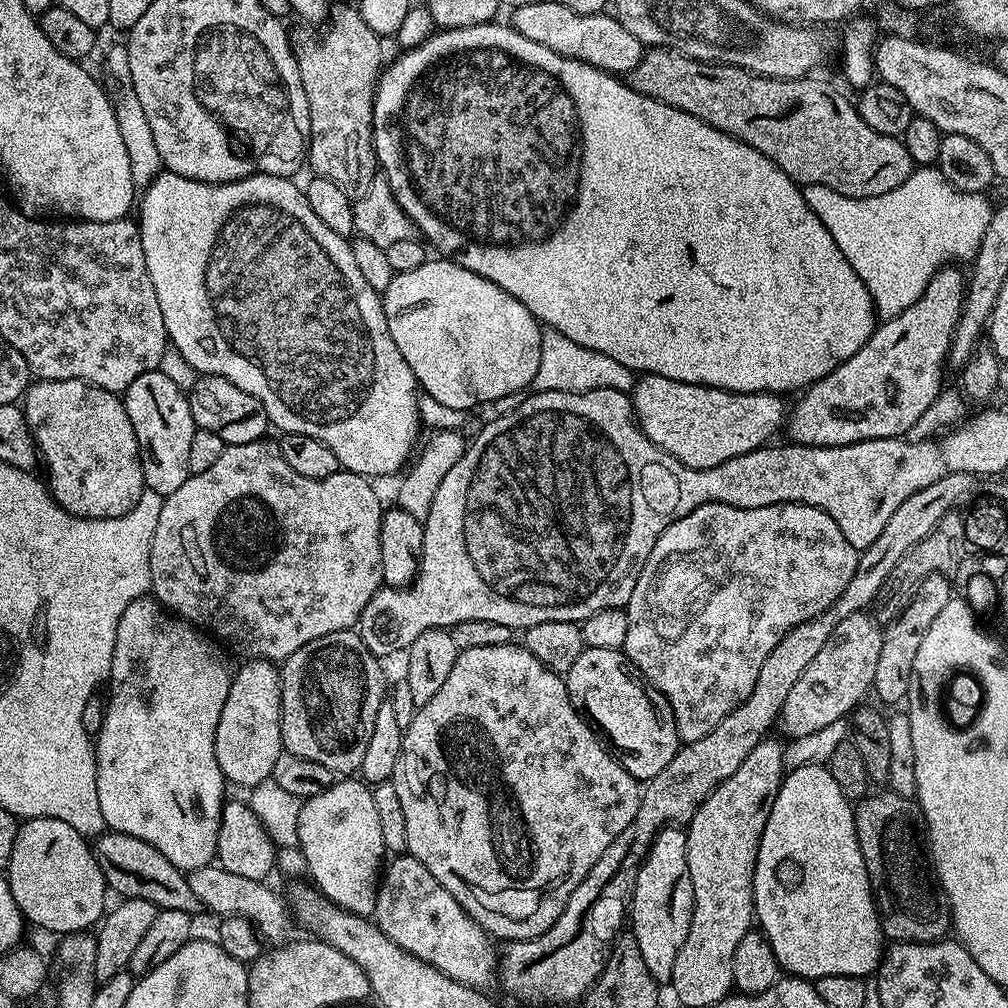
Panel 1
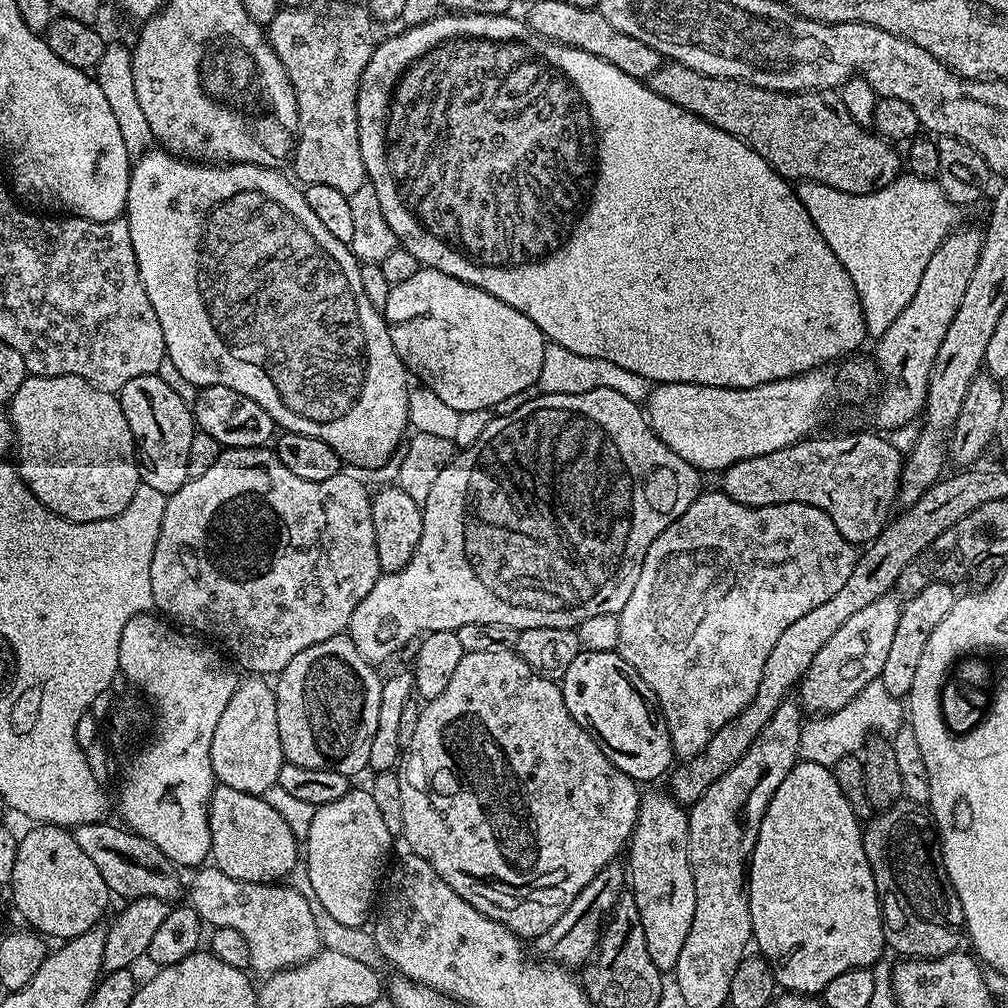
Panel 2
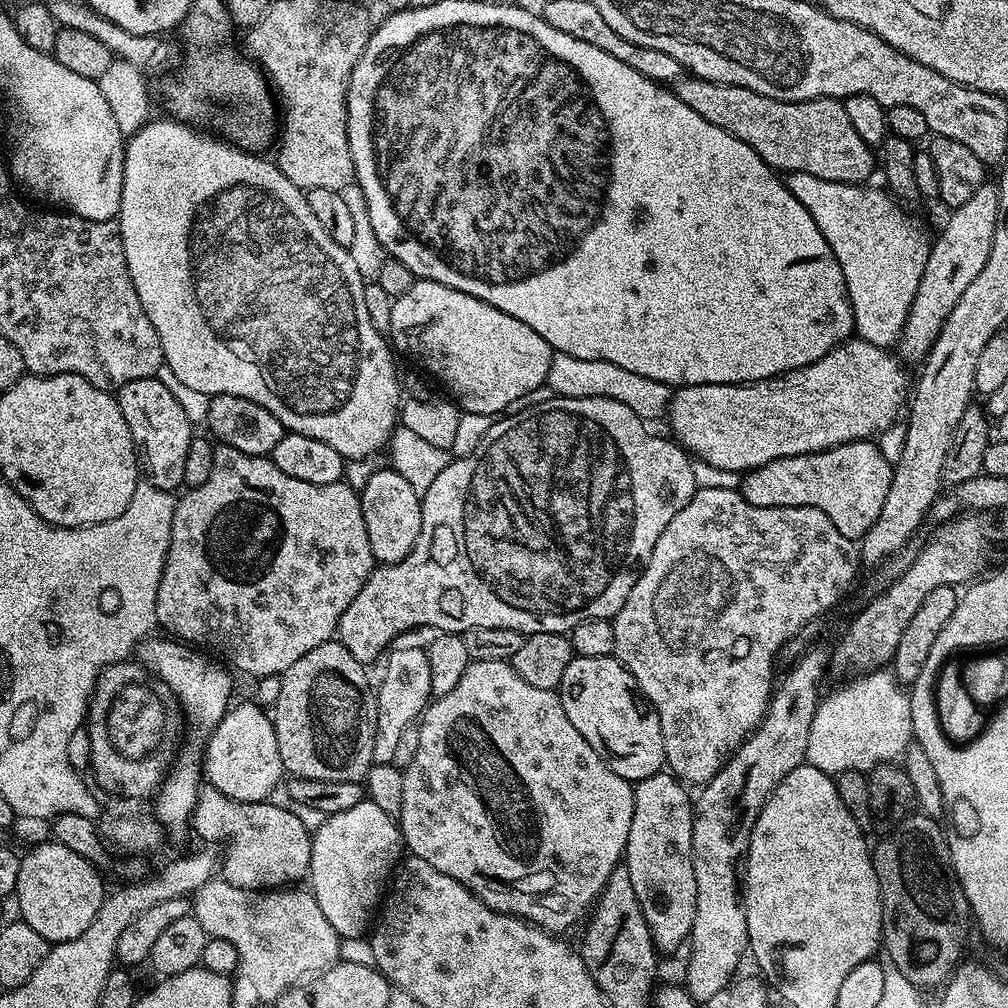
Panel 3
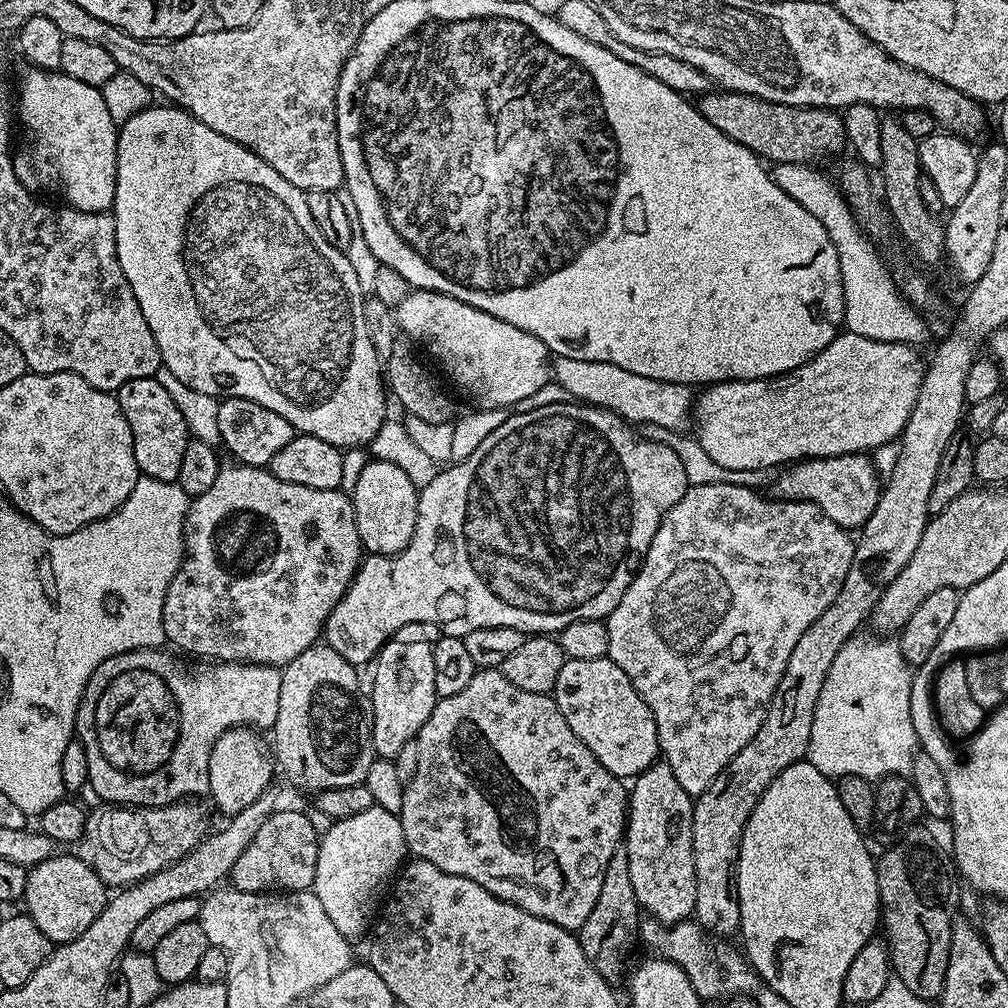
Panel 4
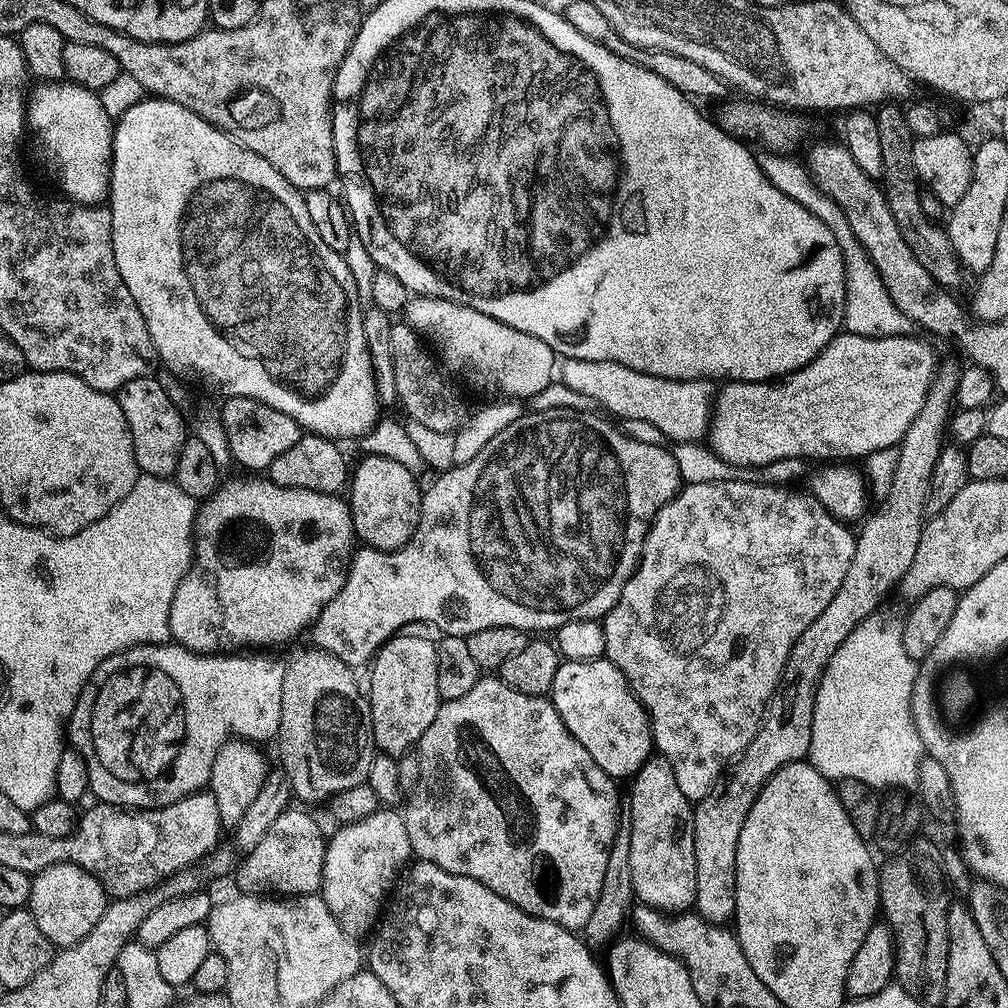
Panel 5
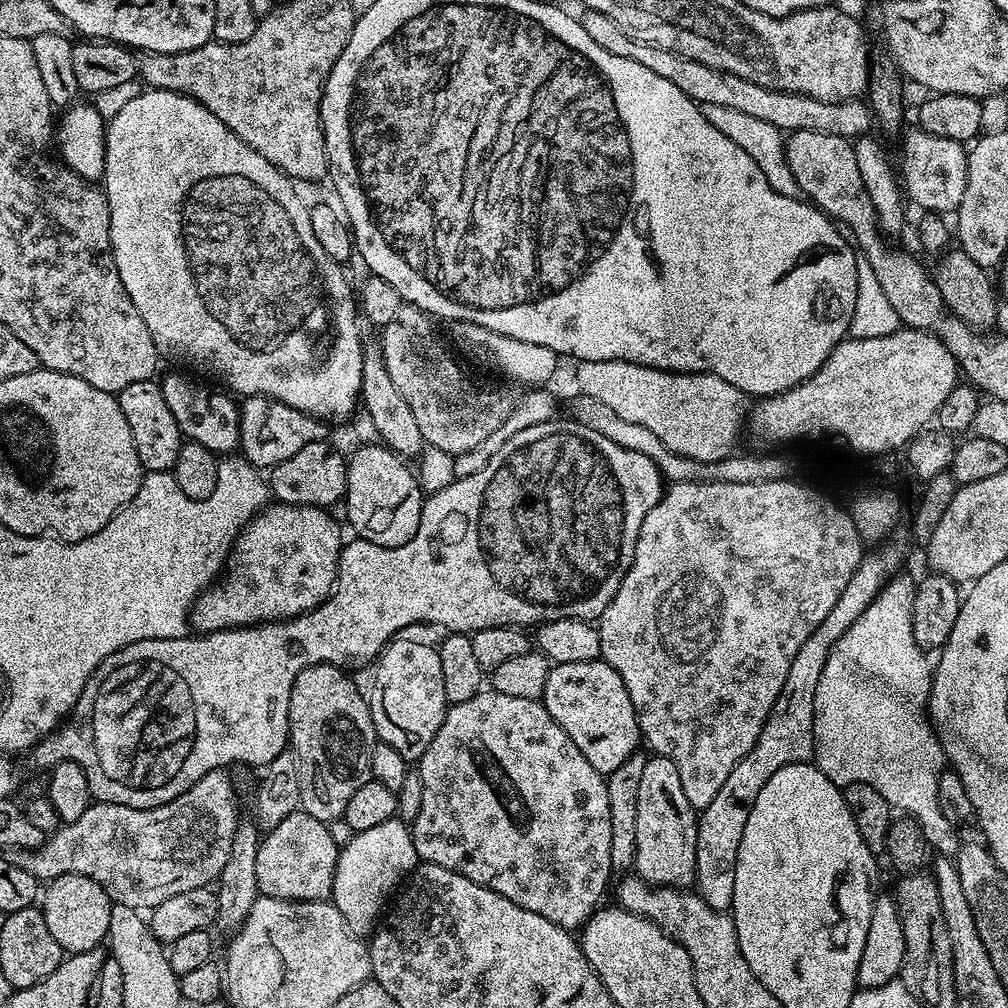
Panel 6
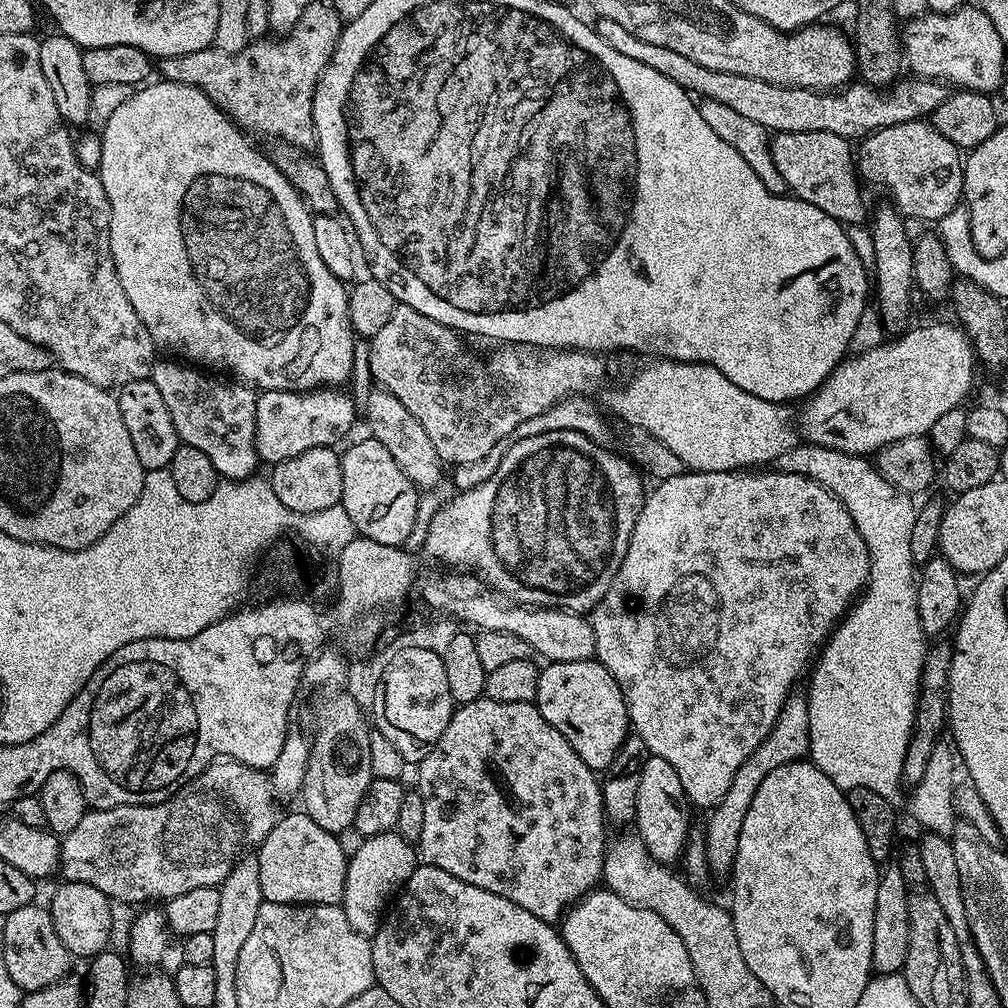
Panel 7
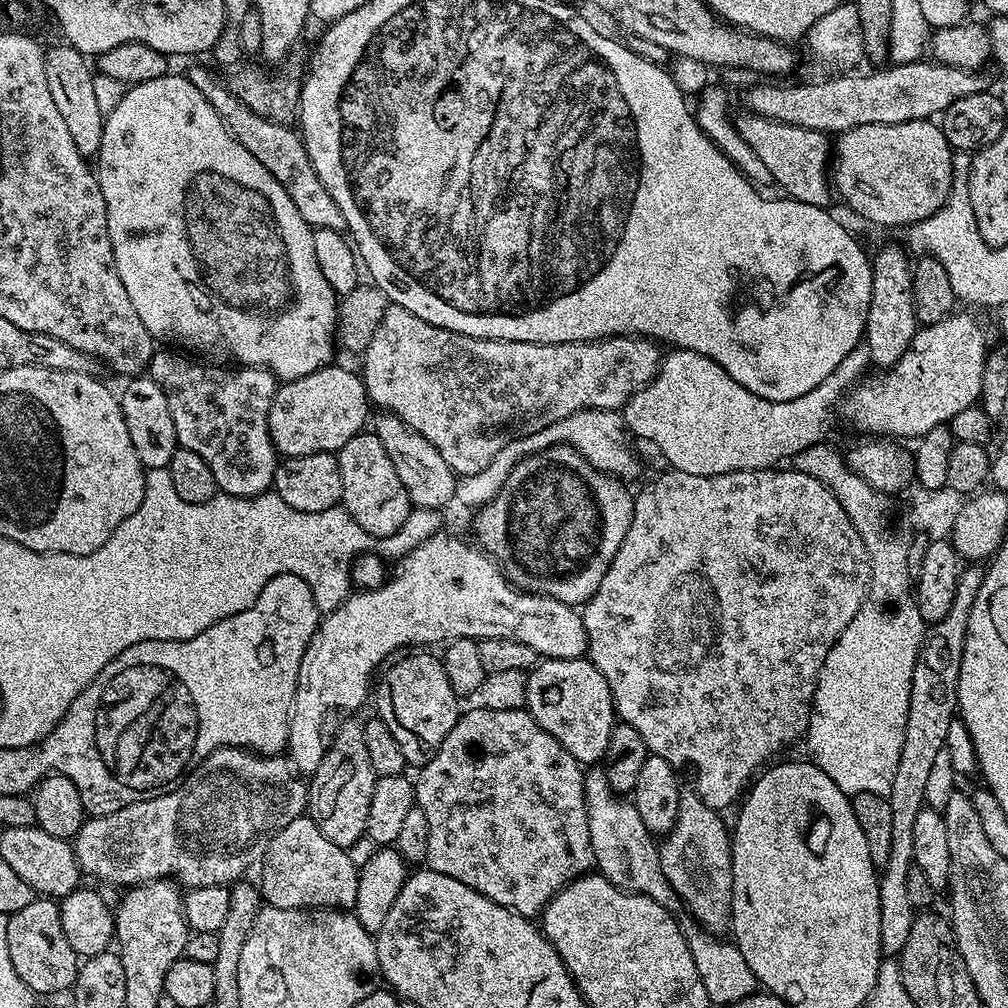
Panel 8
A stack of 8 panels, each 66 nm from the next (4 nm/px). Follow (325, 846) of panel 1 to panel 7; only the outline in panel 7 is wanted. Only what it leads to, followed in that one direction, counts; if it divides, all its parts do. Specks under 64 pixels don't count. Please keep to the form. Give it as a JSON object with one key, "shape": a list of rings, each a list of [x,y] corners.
{"shape":[[[395,830],[369,836],[361,839],[359,843],[356,853],[352,852],[347,857],[348,868],[345,871],[342,907],[346,914],[346,922],[350,922],[350,926],[354,926],[358,934],[371,938],[380,928],[386,905],[403,889],[412,871],[418,867],[418,852]]]}

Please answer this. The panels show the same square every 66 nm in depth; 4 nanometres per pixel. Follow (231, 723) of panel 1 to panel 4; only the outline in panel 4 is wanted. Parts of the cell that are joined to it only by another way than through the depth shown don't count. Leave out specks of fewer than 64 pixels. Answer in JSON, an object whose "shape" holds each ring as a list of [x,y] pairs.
{"shape":[[[228,728],[220,735],[218,742],[214,742],[214,750],[210,750],[210,766],[208,767],[208,782],[210,800],[216,803],[216,808],[220,812],[225,812],[225,817],[237,816],[250,802],[254,802],[264,793],[267,788],[273,787],[272,768],[274,772],[274,752],[263,740],[261,733],[257,729],[249,728]]]}

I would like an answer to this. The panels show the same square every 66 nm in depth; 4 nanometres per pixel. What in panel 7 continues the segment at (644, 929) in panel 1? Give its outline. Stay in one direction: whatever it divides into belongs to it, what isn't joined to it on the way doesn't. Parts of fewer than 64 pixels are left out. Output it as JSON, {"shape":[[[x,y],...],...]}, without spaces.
{"shape":[[[649,755],[646,766],[642,766],[642,779],[638,781],[638,802],[636,803],[635,831],[646,850],[660,864],[675,865],[683,857],[684,849],[690,839],[688,832],[688,797],[682,790],[674,766],[666,758]]]}

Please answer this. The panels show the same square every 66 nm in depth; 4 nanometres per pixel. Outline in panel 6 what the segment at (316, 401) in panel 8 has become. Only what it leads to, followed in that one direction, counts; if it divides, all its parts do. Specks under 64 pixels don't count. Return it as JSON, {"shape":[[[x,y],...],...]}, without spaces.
{"shape":[[[246,396],[239,401],[240,410],[240,447],[243,459],[261,470],[270,470],[278,462],[286,462],[293,454],[298,454],[302,446],[310,442],[328,440],[329,425],[317,416],[294,410],[281,400],[269,400],[267,396]]]}

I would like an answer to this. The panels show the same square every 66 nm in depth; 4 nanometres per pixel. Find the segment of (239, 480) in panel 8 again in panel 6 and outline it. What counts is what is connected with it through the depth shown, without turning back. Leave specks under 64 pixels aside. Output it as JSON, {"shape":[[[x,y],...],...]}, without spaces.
{"shape":[[[168,376],[161,379],[159,385],[166,406],[170,406],[170,414],[174,414],[174,422],[178,422],[181,433],[188,440],[198,442],[217,454],[232,454],[239,449],[240,410],[237,401],[232,401],[233,397],[227,391],[215,392],[204,384],[195,384],[188,376]]]}

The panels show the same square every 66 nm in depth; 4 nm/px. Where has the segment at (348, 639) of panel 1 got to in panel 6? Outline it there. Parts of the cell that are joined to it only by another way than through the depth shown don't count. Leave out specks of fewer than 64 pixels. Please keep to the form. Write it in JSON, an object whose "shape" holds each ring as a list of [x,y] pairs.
{"shape":[[[332,662],[323,664],[312,664],[309,668],[303,668],[294,678],[294,686],[290,690],[290,706],[288,707],[288,743],[290,751],[296,759],[296,773],[298,774],[298,790],[300,791],[300,808],[308,815],[325,822],[339,821],[346,810],[346,802],[350,802],[350,798],[354,798],[354,794],[358,794],[358,786],[362,786],[370,779],[372,775],[372,749],[378,743],[376,727],[372,721],[372,712],[368,709],[368,702],[365,693],[356,689],[356,684],[347,676],[343,667],[337,666]]]}

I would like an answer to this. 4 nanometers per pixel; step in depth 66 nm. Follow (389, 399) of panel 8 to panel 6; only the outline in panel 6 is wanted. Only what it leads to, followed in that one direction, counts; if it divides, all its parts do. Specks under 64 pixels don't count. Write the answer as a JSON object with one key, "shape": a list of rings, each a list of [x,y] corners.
{"shape":[[[401,306],[379,333],[382,358],[394,387],[406,398],[406,406],[410,406],[418,421],[425,445],[458,457],[488,442],[493,431],[510,415],[514,404],[511,399],[508,401],[506,393],[496,388],[483,388],[464,376],[459,362],[452,357],[451,350],[432,324],[435,324],[433,317],[420,308]]]}

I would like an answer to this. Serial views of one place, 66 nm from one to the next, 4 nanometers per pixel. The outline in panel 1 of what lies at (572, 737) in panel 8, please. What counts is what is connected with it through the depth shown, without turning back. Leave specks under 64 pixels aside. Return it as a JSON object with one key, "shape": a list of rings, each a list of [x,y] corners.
{"shape":[[[585,647],[584,652],[578,654],[578,662],[566,673],[566,683],[576,711],[588,721],[613,758],[636,780],[652,780],[682,746],[670,702],[621,649]]]}

